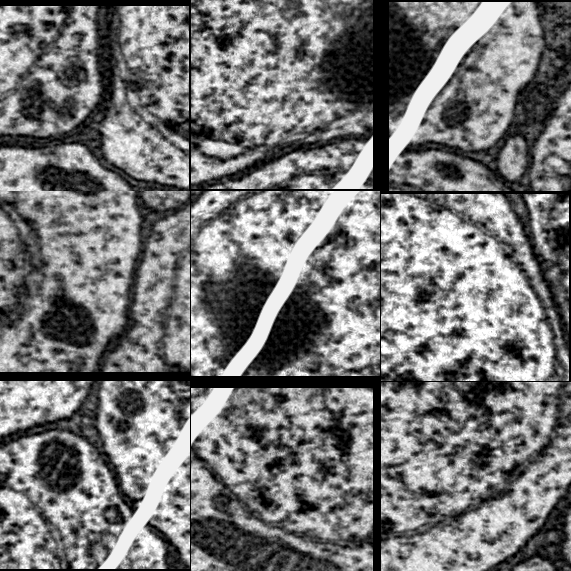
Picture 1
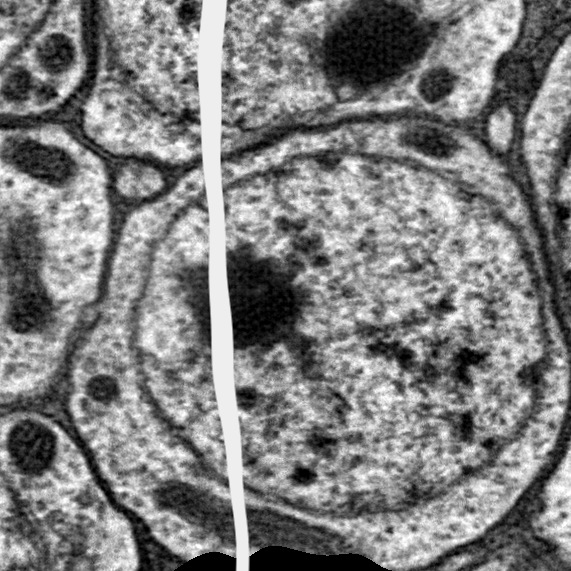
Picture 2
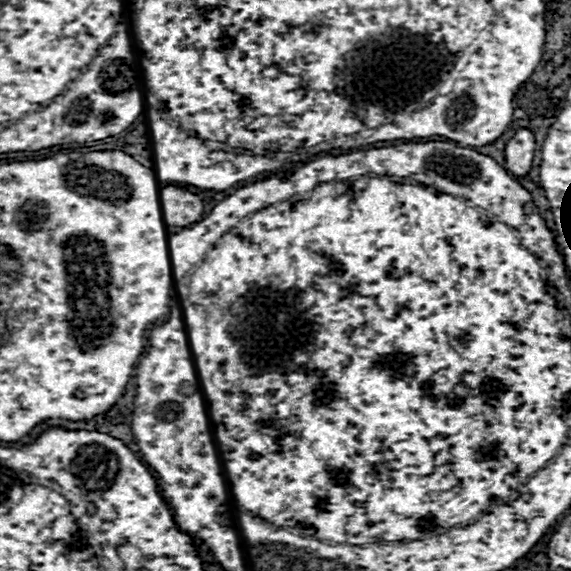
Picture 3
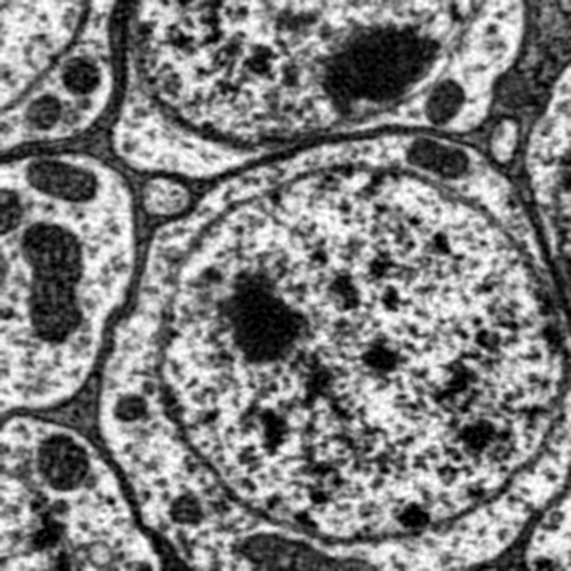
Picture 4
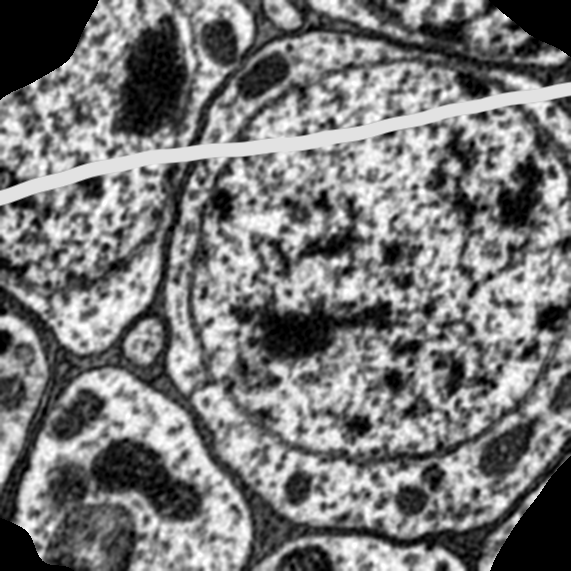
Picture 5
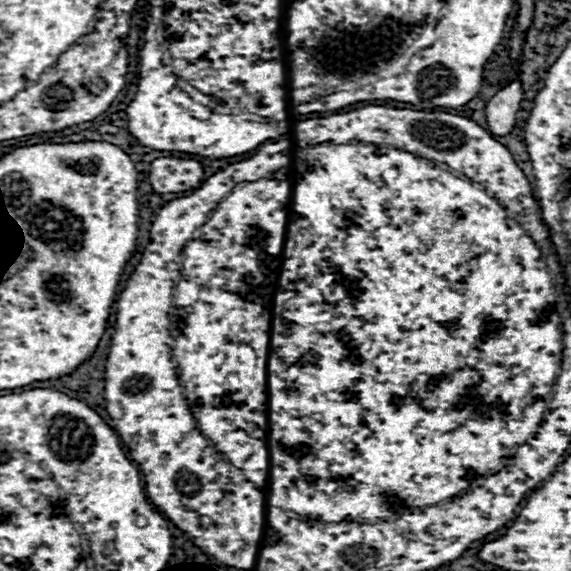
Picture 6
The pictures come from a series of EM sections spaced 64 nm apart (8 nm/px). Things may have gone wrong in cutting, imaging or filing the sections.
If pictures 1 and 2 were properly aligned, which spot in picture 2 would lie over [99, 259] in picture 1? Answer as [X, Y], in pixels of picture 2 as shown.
[70, 252]

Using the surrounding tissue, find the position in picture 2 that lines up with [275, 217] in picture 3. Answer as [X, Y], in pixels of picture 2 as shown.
[249, 189]

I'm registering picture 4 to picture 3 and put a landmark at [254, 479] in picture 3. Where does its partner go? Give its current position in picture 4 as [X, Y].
[250, 470]

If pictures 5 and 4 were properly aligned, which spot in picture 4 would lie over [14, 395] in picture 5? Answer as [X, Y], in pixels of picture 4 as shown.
[45, 119]

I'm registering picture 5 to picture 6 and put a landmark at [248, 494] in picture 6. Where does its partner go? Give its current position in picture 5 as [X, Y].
[447, 462]

